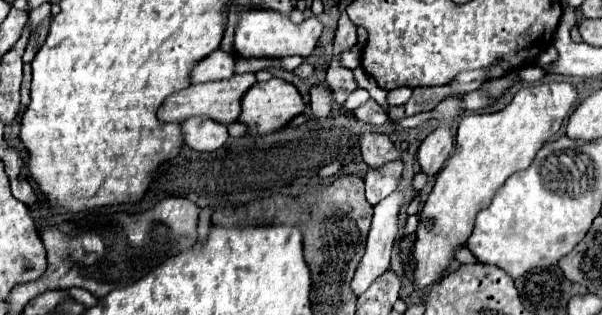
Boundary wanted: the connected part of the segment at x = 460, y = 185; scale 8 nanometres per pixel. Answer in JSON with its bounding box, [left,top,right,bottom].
[412,81,578,293]

